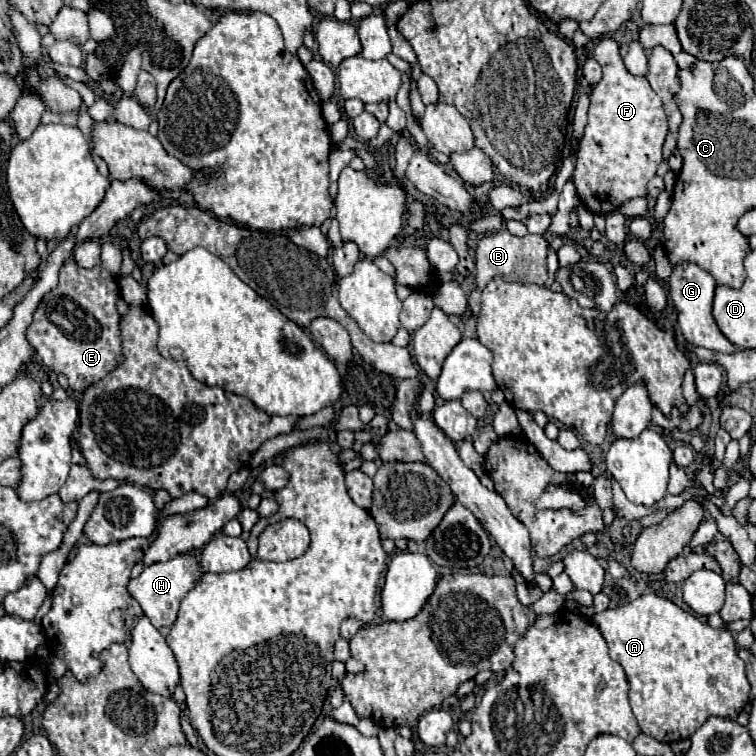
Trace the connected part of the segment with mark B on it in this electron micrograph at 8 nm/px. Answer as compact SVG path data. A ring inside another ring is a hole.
M501 229L495 235L487 235L479 241L475 249L475 283L477 289L469 295L469 309L473 315L479 313L481 305L481 291L487 287L487 283L493 277L501 277L503 281L519 281L519 283L535 283L545 285L547 283L547 249L549 241L543 235L527 235L527 237L515 237L507 229Z

